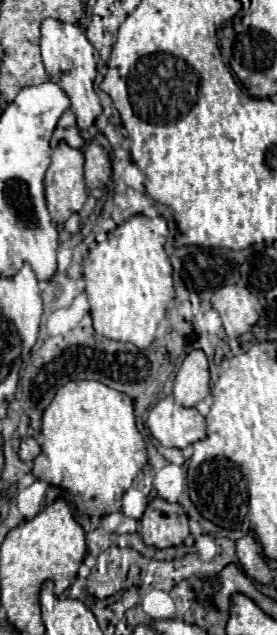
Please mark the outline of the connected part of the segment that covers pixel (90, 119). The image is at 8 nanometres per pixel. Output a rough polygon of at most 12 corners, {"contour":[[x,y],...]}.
{"contour":[[47,18],[41,56],[79,130],[101,114],[97,50],[79,26]]}

